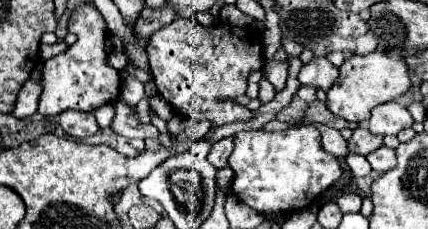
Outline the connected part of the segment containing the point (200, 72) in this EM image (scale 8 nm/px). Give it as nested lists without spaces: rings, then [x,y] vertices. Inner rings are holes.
[[[177,17],[169,25],[155,31],[147,43],[147,55],[153,69],[153,79],[157,85],[159,95],[181,115],[193,117],[195,121],[209,119],[213,125],[225,125],[237,119],[249,119],[251,111],[243,105],[235,105],[231,101],[219,101],[219,97],[237,97],[247,91],[247,77],[251,71],[257,71],[263,67],[263,45],[259,41],[260,35],[252,27],[238,27],[223,23],[205,27],[197,23],[197,19]]]

